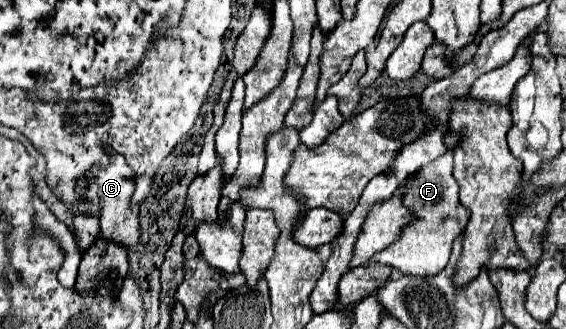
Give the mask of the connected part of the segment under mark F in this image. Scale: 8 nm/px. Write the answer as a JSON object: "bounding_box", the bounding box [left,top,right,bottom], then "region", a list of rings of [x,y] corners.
{"bounding_box":[376,150,470,276],"region":[[[448,150],[436,162],[426,164],[414,176],[406,178],[402,182],[402,188],[404,202],[408,210],[412,210],[418,216],[418,220],[404,228],[400,240],[392,242],[388,248],[378,252],[376,260],[394,266],[402,274],[436,276],[440,270],[446,268],[452,252],[452,242],[458,238],[458,234],[464,232],[470,220],[470,210],[466,210],[458,200],[458,184],[452,176],[452,152]]]}

